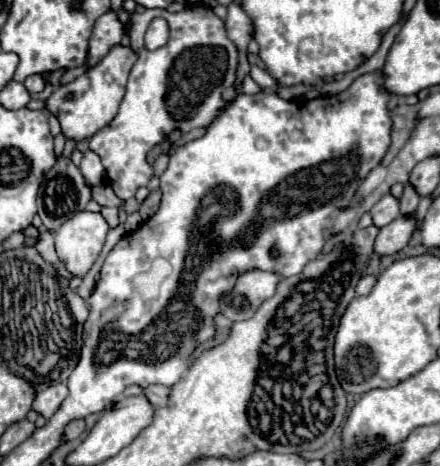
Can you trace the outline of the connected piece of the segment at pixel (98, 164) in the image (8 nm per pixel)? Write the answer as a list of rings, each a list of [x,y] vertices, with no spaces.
[[[92,150],[84,152],[80,170],[82,170],[82,174],[84,174],[84,178],[86,178],[88,184],[98,186],[98,184],[104,182],[104,166],[102,166],[102,160],[100,160],[100,156],[94,154]]]

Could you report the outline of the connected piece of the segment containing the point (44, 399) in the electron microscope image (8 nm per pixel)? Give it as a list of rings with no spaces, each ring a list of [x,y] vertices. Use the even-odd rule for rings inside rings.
[[[64,382],[52,384],[52,386],[48,386],[46,390],[42,390],[42,392],[36,394],[36,400],[34,400],[32,408],[48,420],[48,418],[58,410],[58,406],[62,404],[62,400],[64,400],[66,396],[68,396],[68,388],[66,388]]]

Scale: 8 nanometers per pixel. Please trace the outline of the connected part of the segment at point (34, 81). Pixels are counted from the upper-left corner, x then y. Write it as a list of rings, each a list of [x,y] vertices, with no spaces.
[[[28,76],[28,80],[24,82],[24,86],[26,86],[26,90],[28,90],[30,94],[38,94],[38,92],[44,90],[46,80],[44,80],[42,76]]]

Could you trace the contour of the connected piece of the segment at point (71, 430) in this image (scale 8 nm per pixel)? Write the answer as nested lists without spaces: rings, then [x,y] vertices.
[[[74,420],[66,426],[66,440],[76,440],[86,432],[86,422],[84,420]]]

